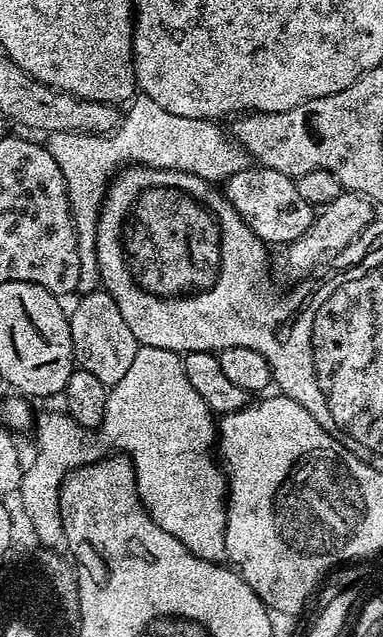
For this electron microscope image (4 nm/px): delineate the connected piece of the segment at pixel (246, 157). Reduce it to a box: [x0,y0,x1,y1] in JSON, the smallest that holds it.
[46,92,252,295]

